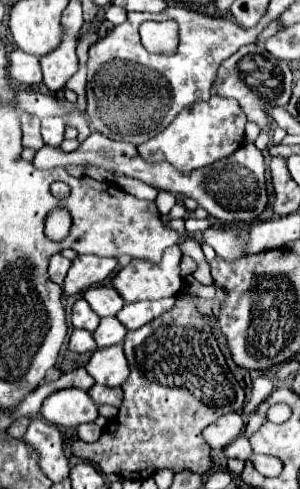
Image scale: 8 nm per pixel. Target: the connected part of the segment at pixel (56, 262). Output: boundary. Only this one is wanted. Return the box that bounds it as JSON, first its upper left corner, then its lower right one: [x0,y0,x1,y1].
[49,254,71,284]

